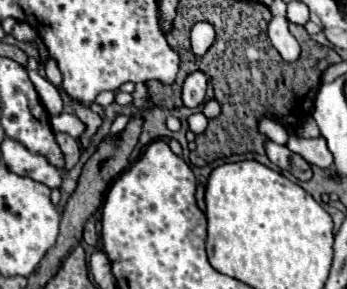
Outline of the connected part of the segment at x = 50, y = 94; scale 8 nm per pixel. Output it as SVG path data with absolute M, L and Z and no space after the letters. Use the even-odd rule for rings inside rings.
M28 60L28 74L30 74L30 80L42 100L42 104L46 106L46 110L50 112L50 116L56 116L62 112L62 100L60 100L60 94L58 90L44 78L40 78L38 74L38 68L36 68L36 60Z

